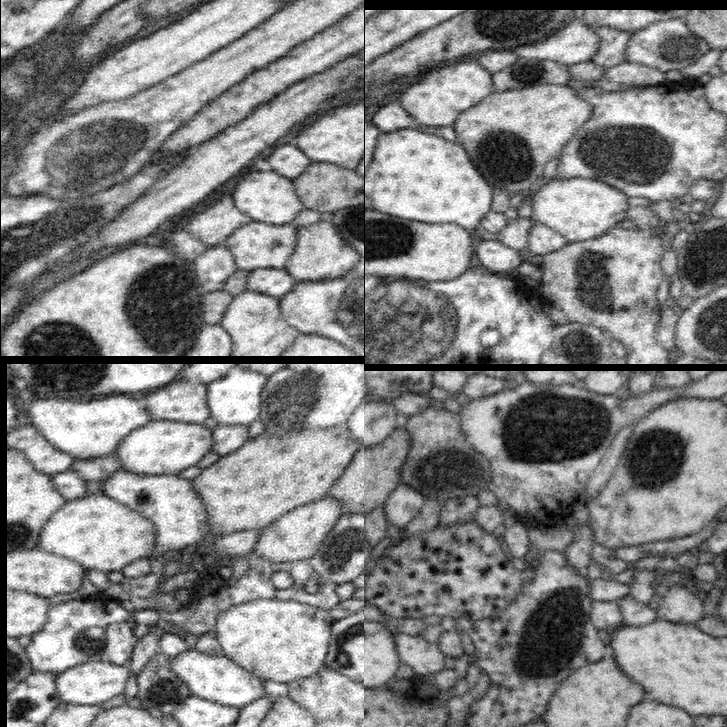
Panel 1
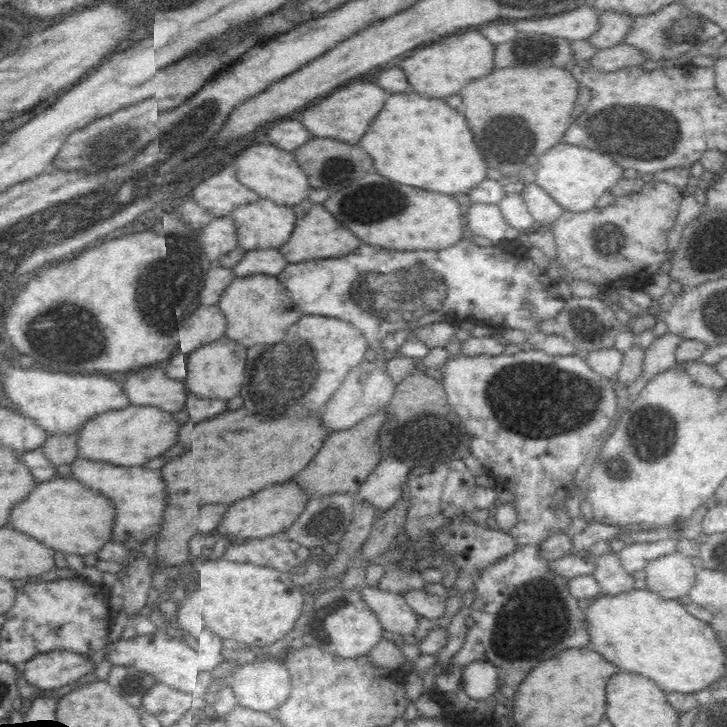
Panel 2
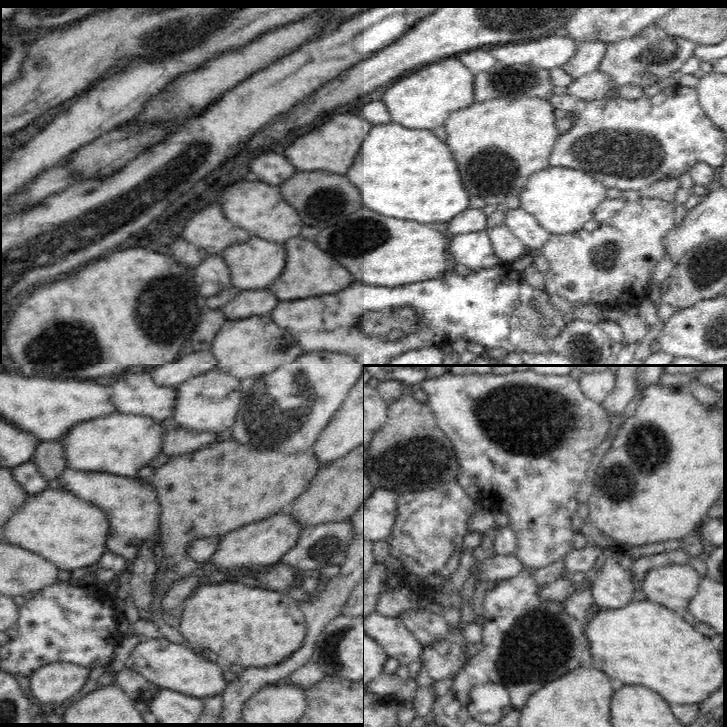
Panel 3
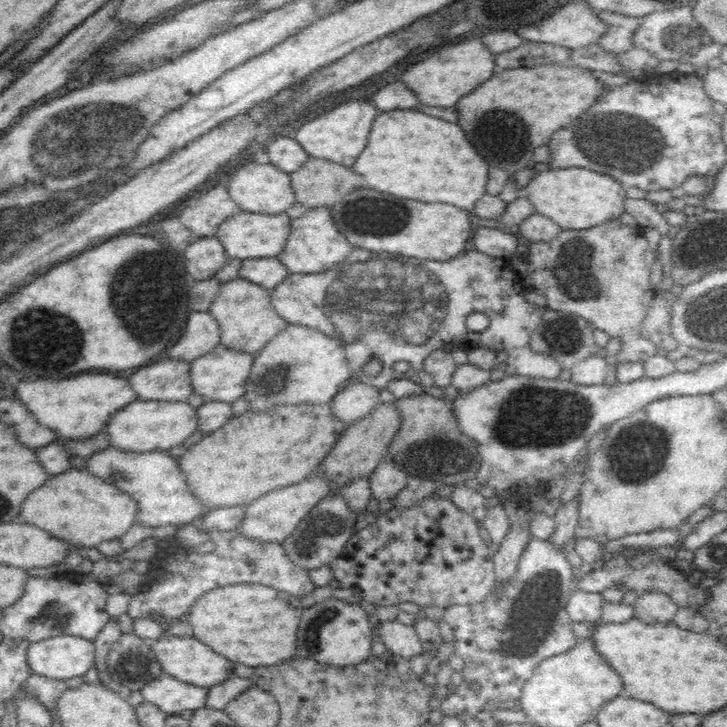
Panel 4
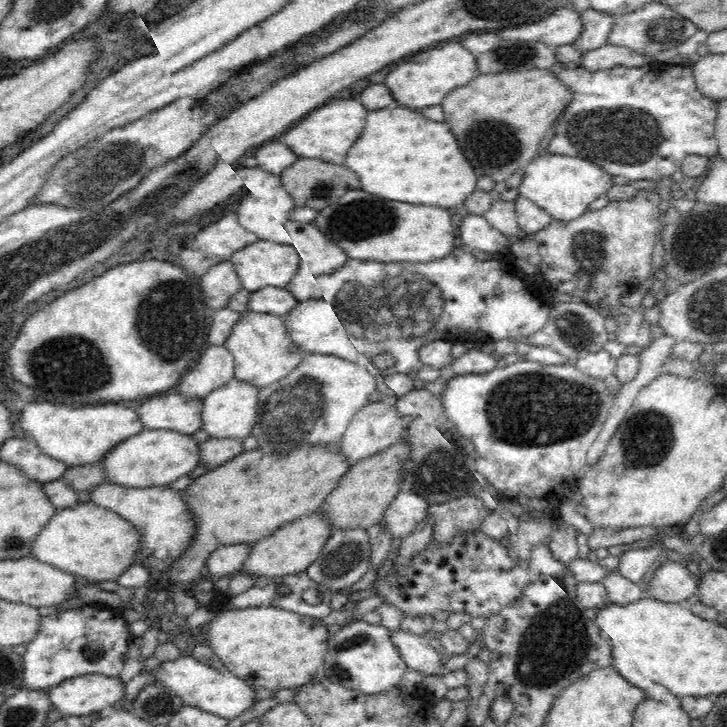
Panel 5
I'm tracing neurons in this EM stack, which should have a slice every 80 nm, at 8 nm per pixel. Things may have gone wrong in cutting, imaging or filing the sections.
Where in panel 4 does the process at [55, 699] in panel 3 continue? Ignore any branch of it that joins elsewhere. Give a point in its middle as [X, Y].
[63, 658]

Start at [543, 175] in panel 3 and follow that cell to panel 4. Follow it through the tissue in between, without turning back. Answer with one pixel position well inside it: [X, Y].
[576, 199]

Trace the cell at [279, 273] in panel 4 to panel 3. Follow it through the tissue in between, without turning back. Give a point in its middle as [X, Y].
[246, 304]

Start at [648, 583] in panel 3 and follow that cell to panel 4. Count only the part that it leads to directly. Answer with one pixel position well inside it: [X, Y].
[652, 606]

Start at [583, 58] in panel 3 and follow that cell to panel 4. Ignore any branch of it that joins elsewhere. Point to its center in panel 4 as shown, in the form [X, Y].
[617, 40]

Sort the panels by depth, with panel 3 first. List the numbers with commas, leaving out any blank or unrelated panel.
3, 2, 5, 1, 4

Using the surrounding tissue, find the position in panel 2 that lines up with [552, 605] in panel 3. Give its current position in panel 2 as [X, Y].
[547, 585]

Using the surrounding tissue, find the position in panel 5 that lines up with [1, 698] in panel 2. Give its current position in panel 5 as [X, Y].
[23, 726]

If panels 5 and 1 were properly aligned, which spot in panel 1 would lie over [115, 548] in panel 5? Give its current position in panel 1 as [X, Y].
[114, 537]

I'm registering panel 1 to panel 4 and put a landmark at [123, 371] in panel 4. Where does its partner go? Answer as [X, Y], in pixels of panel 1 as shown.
[146, 394]

